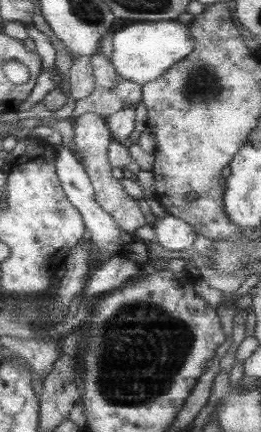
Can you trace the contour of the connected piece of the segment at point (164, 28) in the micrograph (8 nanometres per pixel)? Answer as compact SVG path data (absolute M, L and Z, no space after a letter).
M177 20L132 23L123 30L113 33L113 46L109 60L124 80L146 85L156 81L178 62L182 62L195 50L195 39L188 24Z

